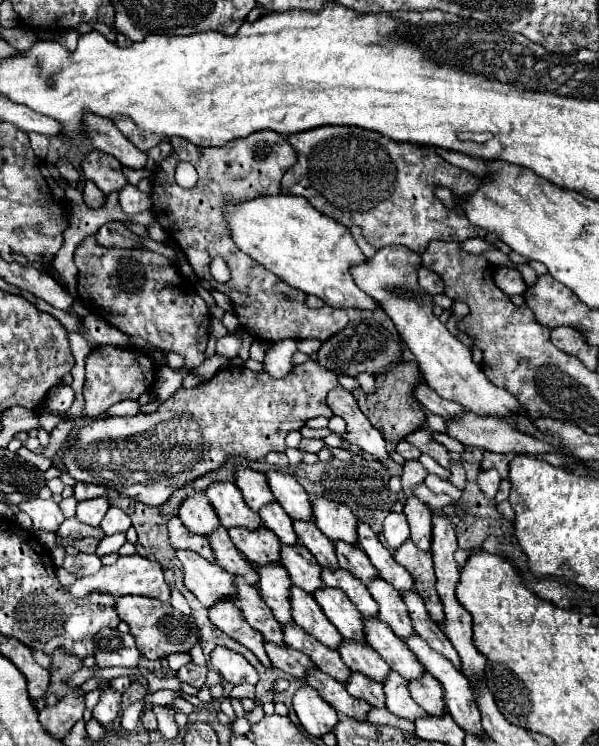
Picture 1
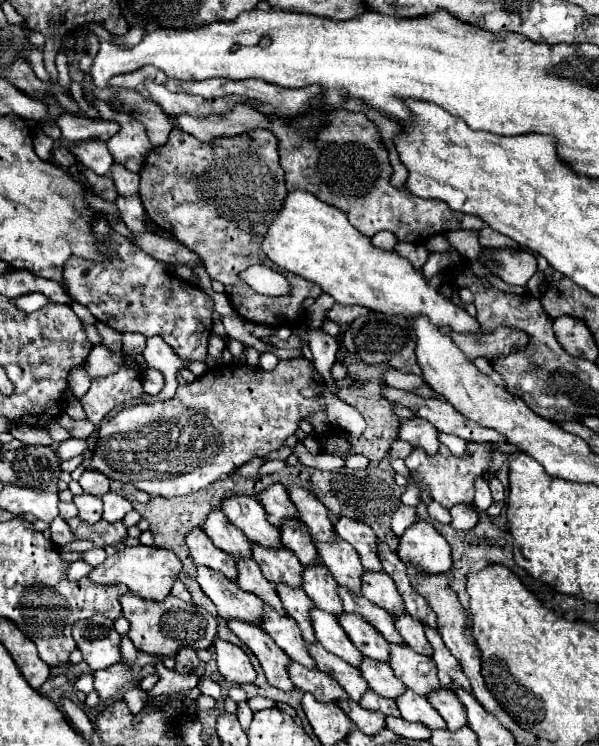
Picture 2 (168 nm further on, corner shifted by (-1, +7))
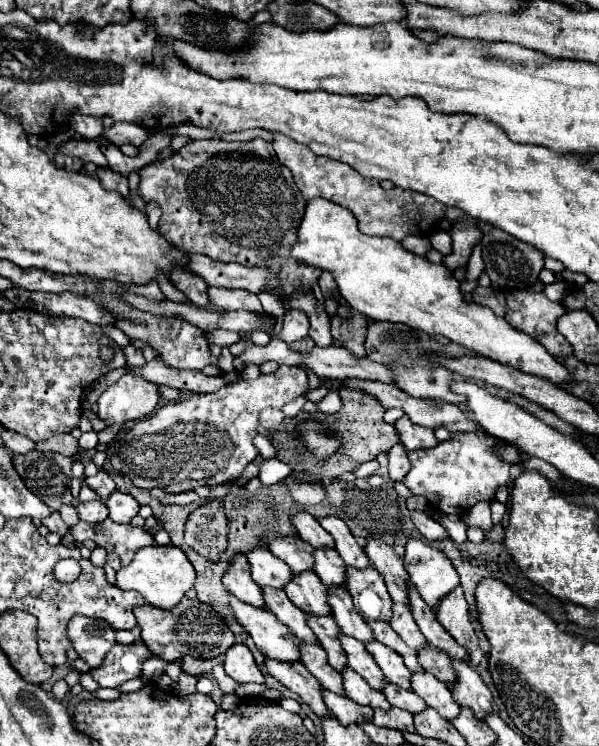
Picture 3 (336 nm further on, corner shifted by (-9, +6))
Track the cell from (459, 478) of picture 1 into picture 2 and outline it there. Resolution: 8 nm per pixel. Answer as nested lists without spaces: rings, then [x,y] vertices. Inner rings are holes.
[[[468,442],[464,456],[454,456],[446,446],[438,448],[438,454],[428,456],[422,448],[414,448],[410,456],[404,458],[404,464],[410,470],[410,476],[428,488],[430,494],[434,494],[434,500],[442,504],[444,508],[452,508],[456,504],[468,504],[472,506],[474,500],[474,482],[478,478],[484,478],[492,466],[492,444],[476,444]]]

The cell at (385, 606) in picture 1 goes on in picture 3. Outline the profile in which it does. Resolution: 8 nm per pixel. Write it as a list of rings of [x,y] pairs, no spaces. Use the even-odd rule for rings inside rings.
[[[426,643],[426,647],[420,649],[418,659],[420,659],[420,665],[428,673],[432,673],[436,679],[440,679],[446,685],[452,685],[454,671],[452,671],[452,665],[450,665],[450,657],[446,653],[440,653],[440,649]]]

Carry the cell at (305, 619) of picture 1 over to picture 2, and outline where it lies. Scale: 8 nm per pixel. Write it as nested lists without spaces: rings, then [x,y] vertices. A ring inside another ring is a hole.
[[[312,608],[312,624],[316,630],[316,638],[318,642],[332,654],[340,656],[342,660],[346,660],[350,666],[358,668],[362,654],[358,648],[354,648],[354,644],[348,640],[348,636],[344,636],[344,630],[338,624],[338,618],[320,610],[320,608]]]

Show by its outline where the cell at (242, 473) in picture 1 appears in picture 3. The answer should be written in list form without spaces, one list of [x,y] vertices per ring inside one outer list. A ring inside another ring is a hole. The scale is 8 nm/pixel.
[[[298,511],[292,515],[292,525],[294,529],[298,531],[298,535],[310,543],[312,547],[320,549],[320,547],[334,547],[334,541],[332,541],[332,535],[328,535],[320,523],[316,521],[316,517],[312,517],[310,513],[306,511]]]

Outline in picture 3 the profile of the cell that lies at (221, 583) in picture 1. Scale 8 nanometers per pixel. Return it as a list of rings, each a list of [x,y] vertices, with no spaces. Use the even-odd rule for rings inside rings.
[[[232,593],[226,595],[228,595],[228,605],[236,615],[236,621],[248,631],[248,635],[254,639],[256,647],[264,655],[280,661],[300,659],[298,637],[294,637],[294,633],[286,625],[282,625],[272,611],[256,609],[232,597]]]

